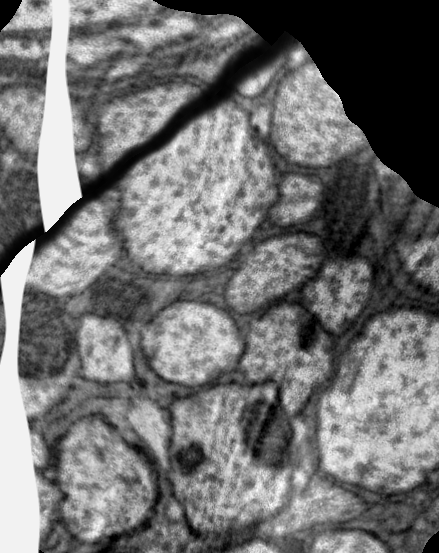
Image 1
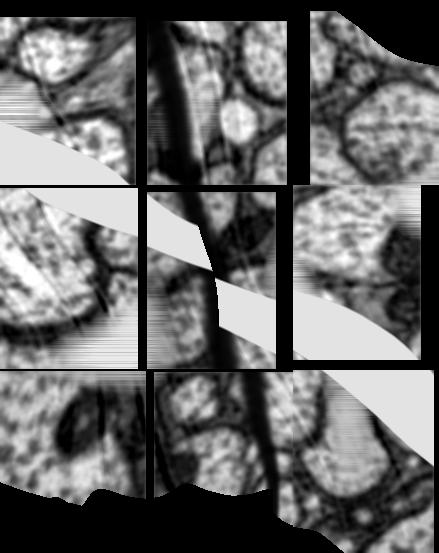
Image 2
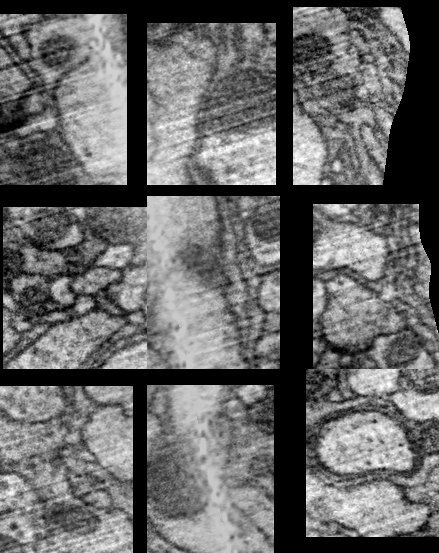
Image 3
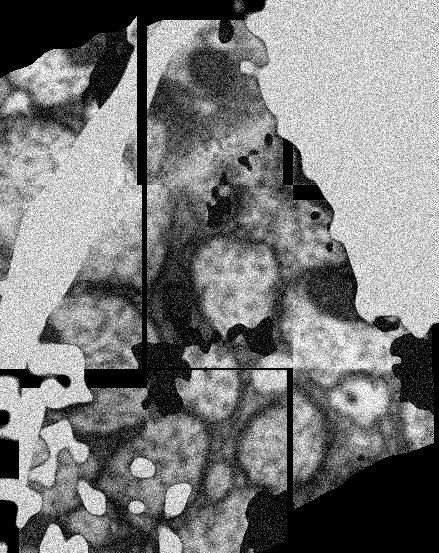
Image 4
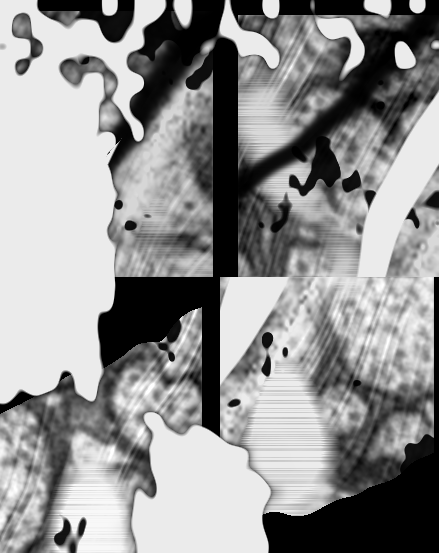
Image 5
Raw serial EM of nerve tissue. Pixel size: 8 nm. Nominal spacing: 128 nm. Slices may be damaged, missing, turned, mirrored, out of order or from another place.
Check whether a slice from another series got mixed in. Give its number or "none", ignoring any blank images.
3

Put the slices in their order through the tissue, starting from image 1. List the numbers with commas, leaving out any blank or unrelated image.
1, 5, 2, 4

